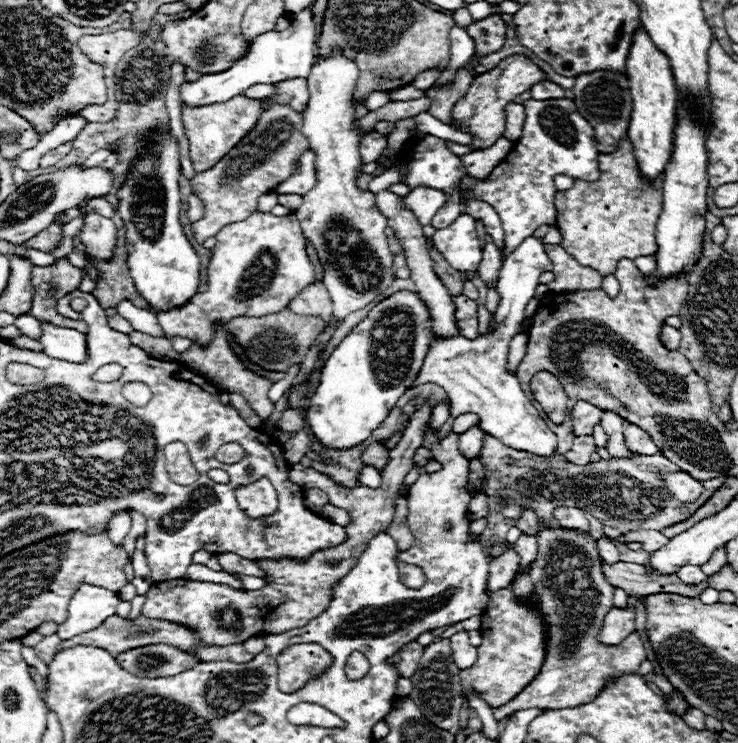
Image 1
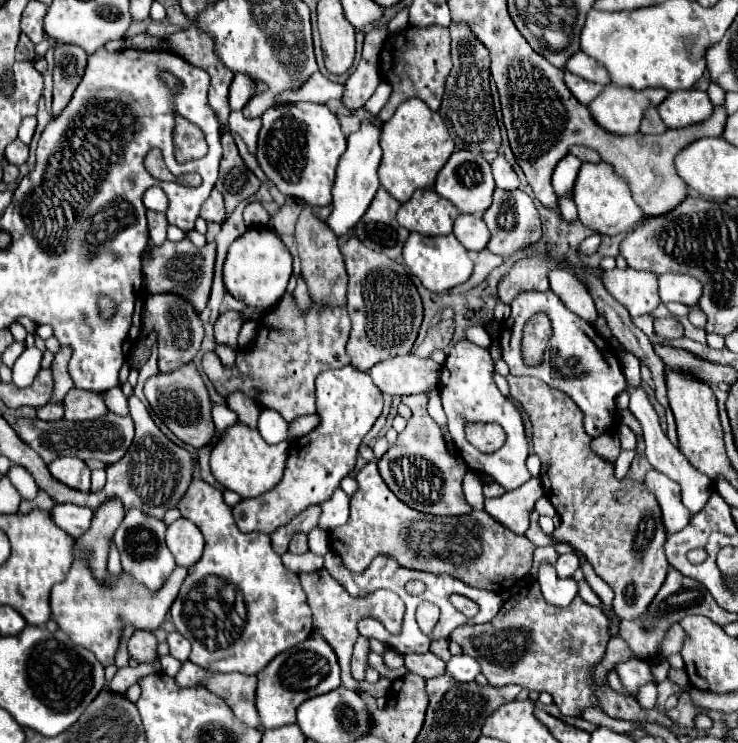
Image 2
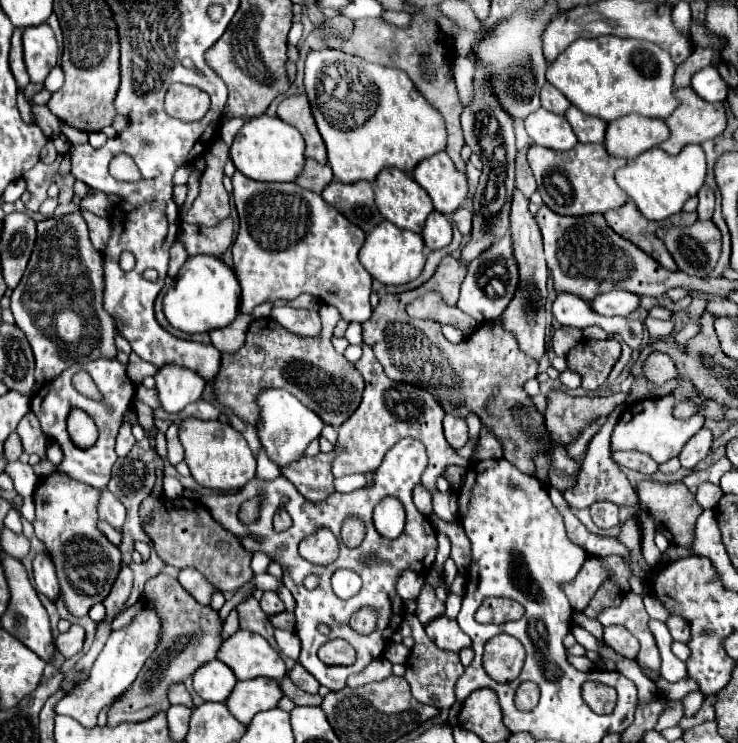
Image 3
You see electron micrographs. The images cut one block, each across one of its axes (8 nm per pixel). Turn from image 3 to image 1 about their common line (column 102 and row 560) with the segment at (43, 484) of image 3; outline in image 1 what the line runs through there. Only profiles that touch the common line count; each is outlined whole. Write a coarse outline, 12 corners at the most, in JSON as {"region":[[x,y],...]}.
{"region":[[546,528],[514,580],[538,592],[548,656],[532,684],[494,708],[592,702],[646,660],[638,634],[596,640],[612,610],[590,534]]}

